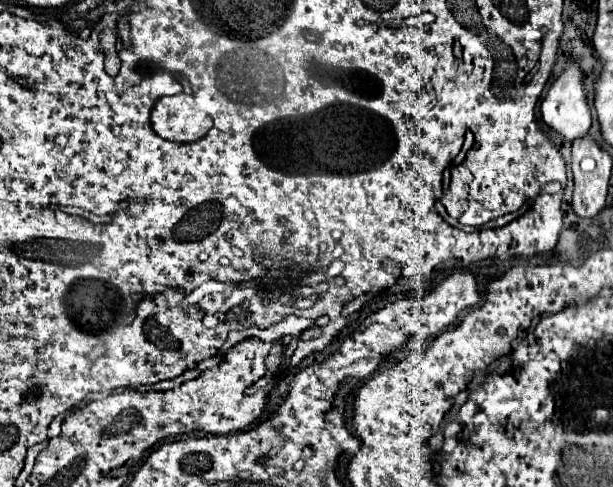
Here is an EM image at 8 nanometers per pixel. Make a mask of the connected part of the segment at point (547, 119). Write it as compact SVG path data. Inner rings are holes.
M568 62L566 70L560 74L560 78L550 86L546 98L542 100L540 112L542 112L544 124L548 128L552 128L556 134L560 134L570 144L578 138L584 138L584 134L588 134L592 118L590 118L590 108L586 104L586 92L582 86L582 70L576 62Z

